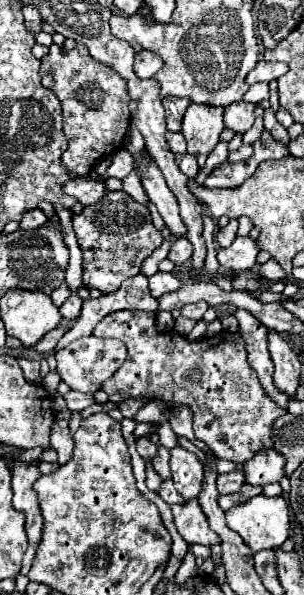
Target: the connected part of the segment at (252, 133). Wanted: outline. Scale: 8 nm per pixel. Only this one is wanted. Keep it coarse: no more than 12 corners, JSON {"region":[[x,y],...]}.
{"region":[[255,108],[255,124],[245,132],[243,144],[253,144],[263,132],[263,108]]}

